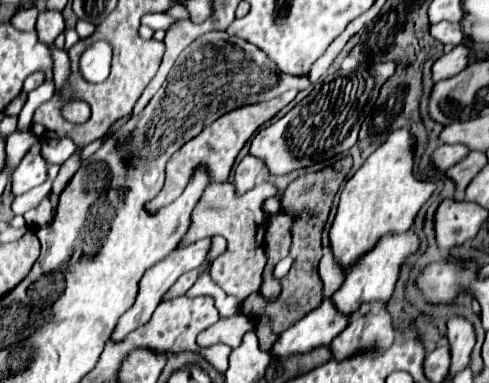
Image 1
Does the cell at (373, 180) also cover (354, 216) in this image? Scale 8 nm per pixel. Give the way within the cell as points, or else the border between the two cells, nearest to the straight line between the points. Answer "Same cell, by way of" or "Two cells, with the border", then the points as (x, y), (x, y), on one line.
Same cell, by way of (366, 203)

